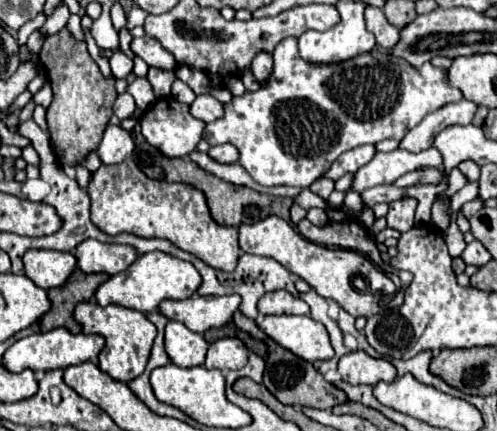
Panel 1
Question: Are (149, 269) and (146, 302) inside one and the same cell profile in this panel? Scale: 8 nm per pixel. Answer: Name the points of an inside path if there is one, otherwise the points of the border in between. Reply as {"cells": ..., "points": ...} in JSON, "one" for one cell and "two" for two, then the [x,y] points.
{"cells":"one","points":[[146,285]]}

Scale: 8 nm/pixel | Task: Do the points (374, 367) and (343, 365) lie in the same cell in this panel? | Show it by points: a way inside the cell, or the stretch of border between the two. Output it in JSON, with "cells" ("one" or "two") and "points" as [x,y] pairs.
{"cells":"one","points":[[359,360]]}

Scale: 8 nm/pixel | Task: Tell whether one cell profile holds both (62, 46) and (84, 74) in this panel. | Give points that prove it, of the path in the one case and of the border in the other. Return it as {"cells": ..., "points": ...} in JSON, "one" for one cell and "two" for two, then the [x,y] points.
{"cells":"one","points":[[77,70]]}

